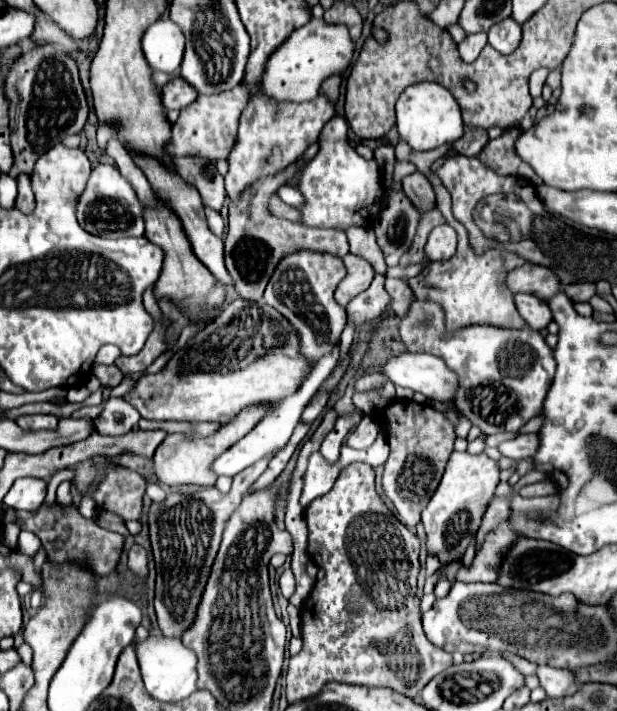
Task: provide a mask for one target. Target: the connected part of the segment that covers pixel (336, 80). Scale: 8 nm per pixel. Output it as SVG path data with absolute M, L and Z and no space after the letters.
M336 74L336 76L330 76L330 78L326 78L326 80L322 82L322 90L324 90L324 94L326 94L332 102L336 102L336 98L338 98L340 84L342 84L342 78L340 78L338 74Z

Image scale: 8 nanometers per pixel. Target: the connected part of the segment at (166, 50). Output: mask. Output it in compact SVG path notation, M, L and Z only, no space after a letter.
M170 18L156 20L142 36L142 52L152 70L162 70L166 74L176 72L184 56L182 30Z

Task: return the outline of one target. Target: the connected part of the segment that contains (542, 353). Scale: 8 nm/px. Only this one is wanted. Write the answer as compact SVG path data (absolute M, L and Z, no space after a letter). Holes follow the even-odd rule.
M414 300L408 314L400 318L400 336L410 352L438 354L438 358L442 358L448 368L458 374L458 388L452 404L486 436L516 432L530 418L540 414L556 372L554 352L540 332L528 326L522 330L508 330L480 324L448 334L442 306L430 300ZM426 318L430 324L422 326Z

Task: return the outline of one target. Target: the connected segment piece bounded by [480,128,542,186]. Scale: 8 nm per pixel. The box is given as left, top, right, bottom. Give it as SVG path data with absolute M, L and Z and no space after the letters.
M506 128L502 136L488 140L486 148L482 148L480 152L480 160L490 164L498 174L522 176L532 180L535 186L540 185L542 182L536 176L536 172L526 162L522 162L514 150L514 142L518 134L520 134L518 128Z

